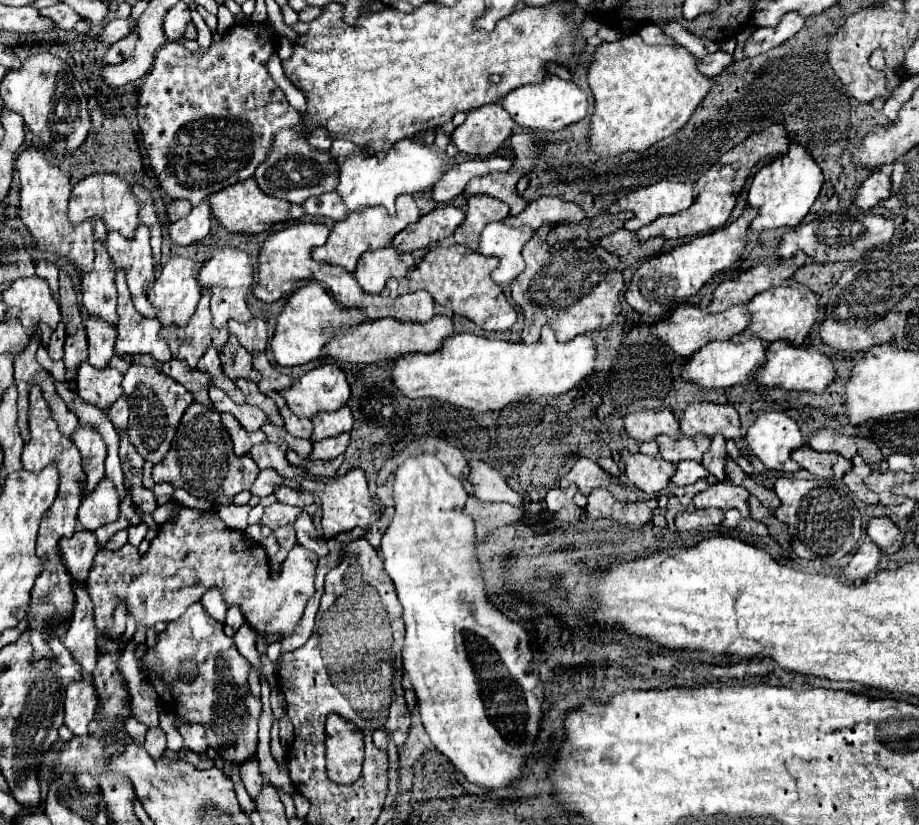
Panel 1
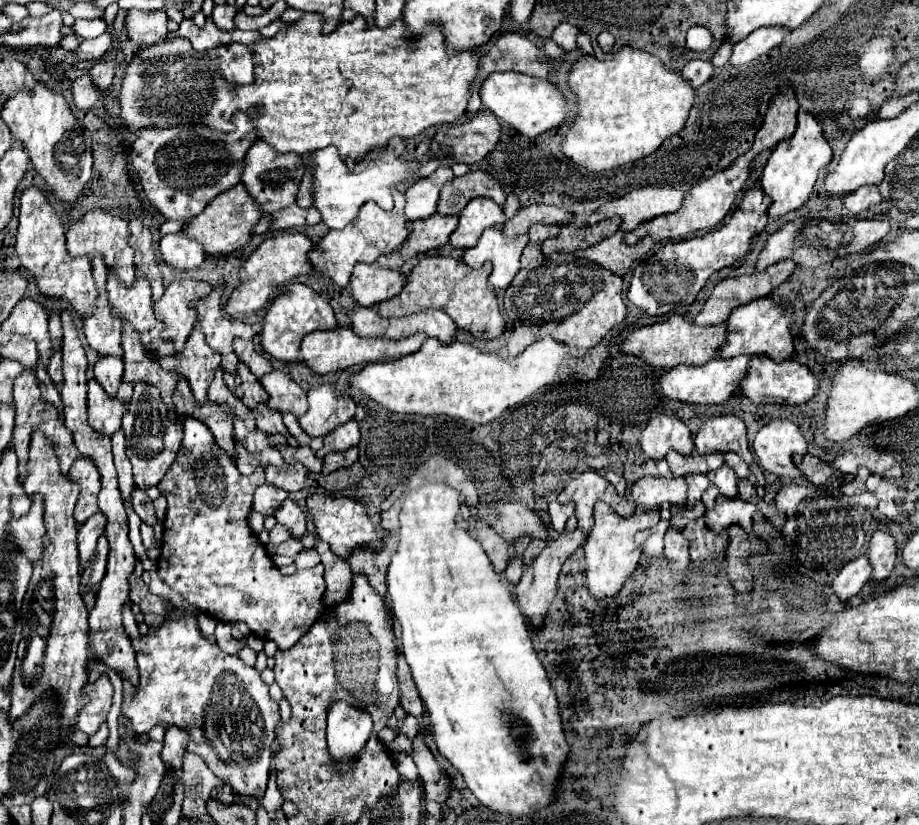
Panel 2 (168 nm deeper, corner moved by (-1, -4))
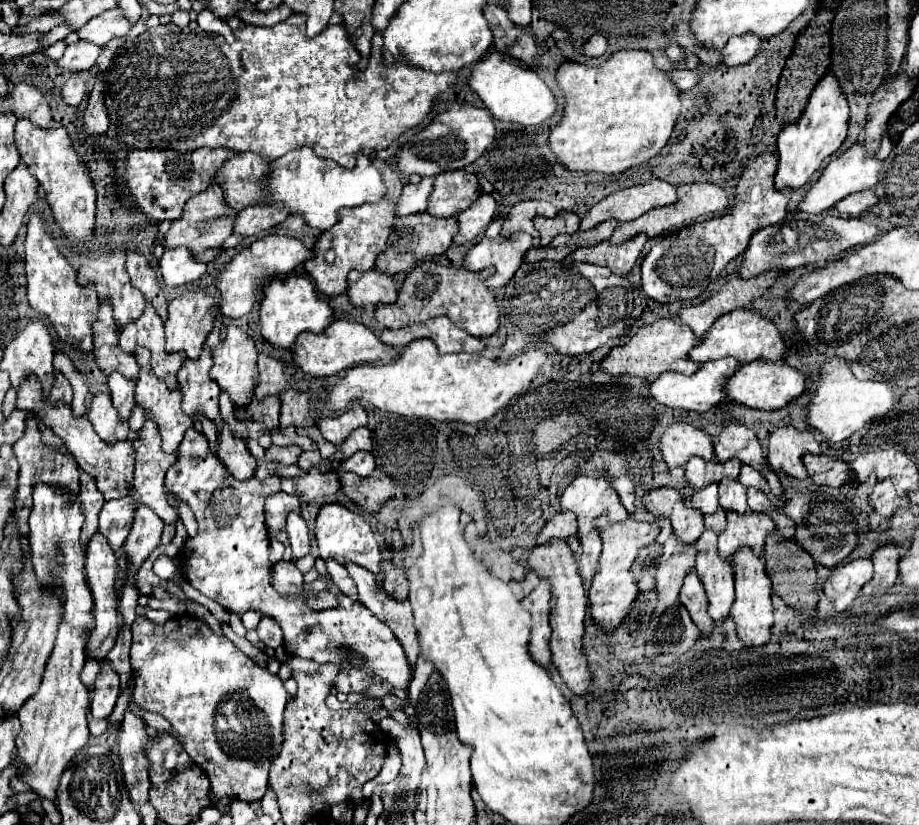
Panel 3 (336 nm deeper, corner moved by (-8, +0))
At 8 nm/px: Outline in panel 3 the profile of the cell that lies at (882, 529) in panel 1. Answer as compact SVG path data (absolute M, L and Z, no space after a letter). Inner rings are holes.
M887 543L887 545L879 547L871 557L871 561L875 565L873 579L863 585L863 593L865 595L881 595L891 585L895 585L899 579L899 559L901 559L899 545Z

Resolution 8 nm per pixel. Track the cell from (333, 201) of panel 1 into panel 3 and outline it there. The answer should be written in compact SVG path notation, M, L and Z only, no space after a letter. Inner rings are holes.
M247 207L239 211L239 217L235 221L235 233L241 235L259 235L261 231L267 231L287 219L287 211L279 211L275 207Z

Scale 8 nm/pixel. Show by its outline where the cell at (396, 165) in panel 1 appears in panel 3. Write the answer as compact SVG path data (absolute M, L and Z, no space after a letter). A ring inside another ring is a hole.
M301 147L289 151L287 155L275 159L269 169L269 187L273 193L271 205L289 207L291 213L301 213L307 225L325 231L339 221L339 211L343 207L359 207L365 201L379 201L387 195L381 173L371 163L371 157L365 153L357 155L355 169L345 169L333 159L323 159L311 149Z

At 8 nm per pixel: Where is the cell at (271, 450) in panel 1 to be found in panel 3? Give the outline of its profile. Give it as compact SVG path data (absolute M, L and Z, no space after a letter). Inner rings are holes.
M311 469L299 479L281 479L281 491L297 495L301 501L313 501L319 495L333 495L339 491L339 479L333 471L321 473Z

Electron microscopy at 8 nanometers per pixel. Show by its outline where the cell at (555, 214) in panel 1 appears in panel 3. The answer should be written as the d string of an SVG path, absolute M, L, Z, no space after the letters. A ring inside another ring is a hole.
M521 201L521 203L517 203L509 211L509 215L507 215L505 223L503 223L501 235L511 235L511 233L517 233L517 231L527 231L529 235L537 237L535 227L533 227L533 217L535 215L553 217L555 213L557 213L557 209L549 201Z

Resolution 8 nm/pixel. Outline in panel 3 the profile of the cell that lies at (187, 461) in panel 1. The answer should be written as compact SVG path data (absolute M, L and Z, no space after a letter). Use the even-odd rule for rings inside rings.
M191 427L179 445L177 463L165 475L165 487L191 507L199 523L197 535L187 537L183 543L183 577L205 597L217 601L237 617L243 617L247 611L273 617L283 629L283 649L289 655L327 663L335 659L339 661L337 647L349 647L355 655L363 657L367 661L367 671L365 667L343 667L343 673L337 675L335 687L339 687L339 693L383 697L392 693L393 688L407 689L413 679L413 669L407 663L407 655L393 631L375 619L367 607L351 601L325 575L319 575L313 583L305 583L303 593L281 595L275 591L271 583L273 567L269 563L269 533L263 517L263 499L279 491L279 481L281 479L277 475L271 475L269 481L259 481L255 477L247 481L231 479L223 461L211 453L205 433ZM321 591L339 595L339 605L333 609L313 611L307 605L305 595L317 595Z

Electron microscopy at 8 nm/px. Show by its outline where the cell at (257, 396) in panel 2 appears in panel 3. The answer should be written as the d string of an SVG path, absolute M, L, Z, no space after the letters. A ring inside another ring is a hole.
M267 395L263 399L251 399L251 403L241 411L243 417L261 421L267 425L267 429L273 429L279 425L279 395Z

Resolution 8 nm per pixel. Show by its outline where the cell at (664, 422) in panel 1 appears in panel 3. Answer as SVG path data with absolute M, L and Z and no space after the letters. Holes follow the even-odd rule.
M671 423L659 439L659 451L669 467L677 467L691 455L713 459L713 439L689 423Z

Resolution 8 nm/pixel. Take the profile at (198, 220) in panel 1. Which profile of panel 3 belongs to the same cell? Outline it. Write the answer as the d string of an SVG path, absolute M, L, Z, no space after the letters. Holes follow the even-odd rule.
M187 247L179 249L167 249L159 263L163 281L171 287L185 285L189 281L199 279L205 273L205 263L199 263L197 259L191 259L191 251Z

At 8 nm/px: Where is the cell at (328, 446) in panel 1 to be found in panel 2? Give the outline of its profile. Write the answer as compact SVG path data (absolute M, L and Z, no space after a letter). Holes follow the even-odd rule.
M356 447L344 451L344 455L326 455L326 457L324 457L324 469L322 469L322 473L328 475L328 473L332 473L332 471L336 471L336 469L350 467L356 459L358 459L358 449L356 449Z

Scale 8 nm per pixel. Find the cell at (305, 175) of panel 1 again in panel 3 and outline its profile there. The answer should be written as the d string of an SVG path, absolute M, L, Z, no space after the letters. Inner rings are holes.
M253 151L235 153L215 177L225 191L225 201L233 209L243 209L249 205L263 205L261 189L263 179L267 179L269 161Z

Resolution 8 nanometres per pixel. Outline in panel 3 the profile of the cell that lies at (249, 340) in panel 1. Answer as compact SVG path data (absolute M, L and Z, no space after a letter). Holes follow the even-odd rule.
M259 355L257 367L259 367L259 385L255 387L257 399L261 399L265 395L277 395L289 387L281 361L267 357L267 355Z

